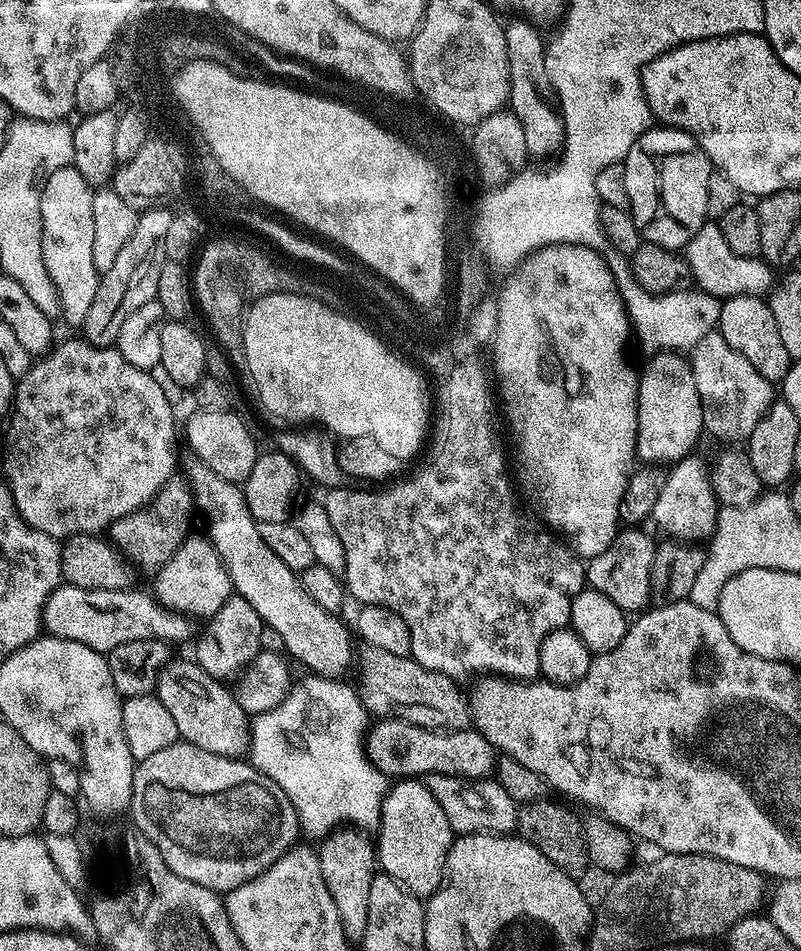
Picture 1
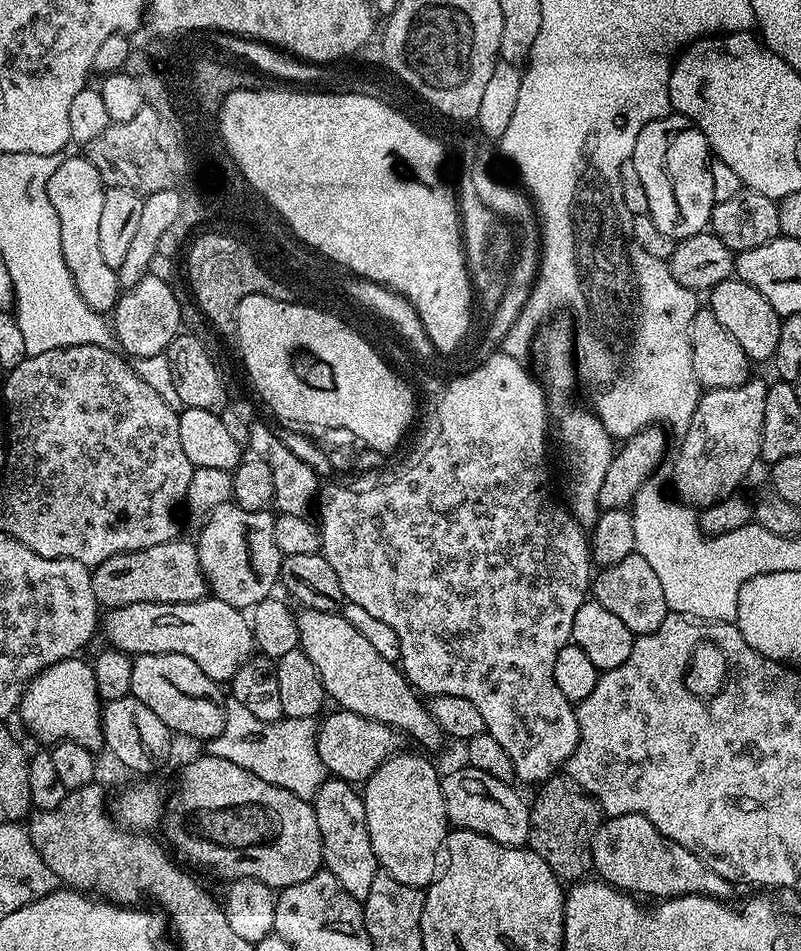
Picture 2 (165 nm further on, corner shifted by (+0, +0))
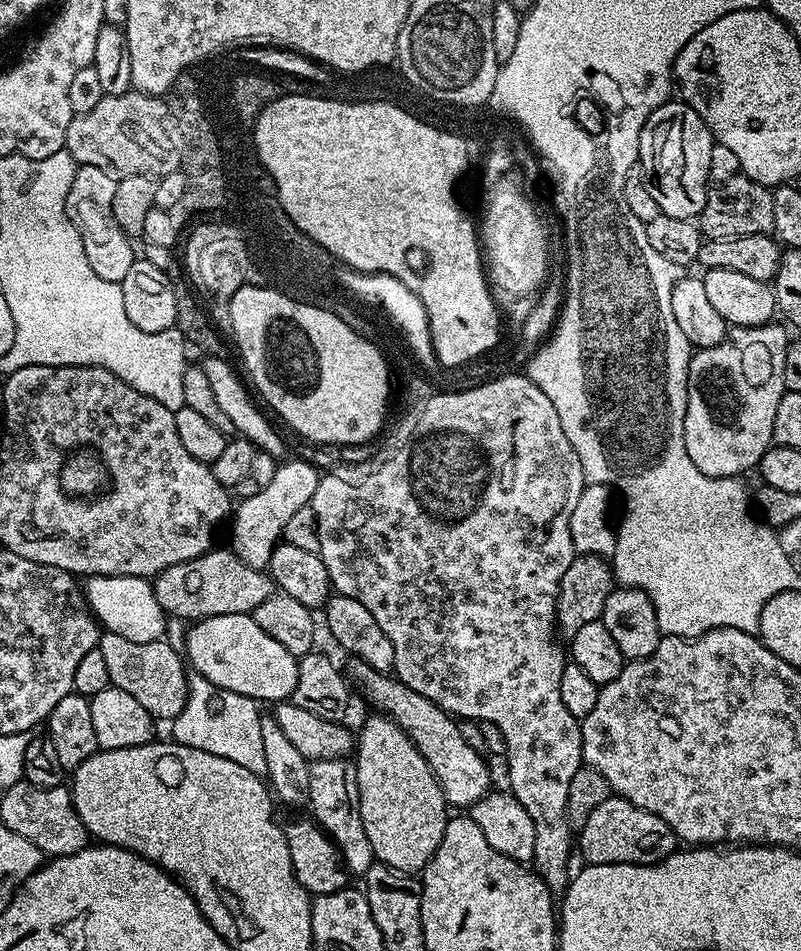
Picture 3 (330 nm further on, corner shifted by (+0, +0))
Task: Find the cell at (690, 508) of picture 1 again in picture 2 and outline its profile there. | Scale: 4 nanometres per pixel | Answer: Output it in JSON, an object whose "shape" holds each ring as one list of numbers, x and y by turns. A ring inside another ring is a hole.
{"shape":[[749,378,733,388,710,388,701,395,690,426,679,441,680,454,672,470,671,491,681,504,699,510,741,491,740,483,760,460,767,393,765,381]]}

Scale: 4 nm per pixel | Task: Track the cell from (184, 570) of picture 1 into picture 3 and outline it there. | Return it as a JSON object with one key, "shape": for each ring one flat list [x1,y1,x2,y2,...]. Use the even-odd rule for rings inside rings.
{"shape":[[293,458,289,464,281,463,277,467,274,478,269,484,260,486,254,498,240,500,237,508,235,505,230,516,230,525,232,524,230,548,238,558,242,558,242,562,246,562,246,566,267,569,270,554,274,554,276,545,281,543,287,520,297,510,311,505,314,490,318,490,321,475,321,469,315,468,310,462]]}

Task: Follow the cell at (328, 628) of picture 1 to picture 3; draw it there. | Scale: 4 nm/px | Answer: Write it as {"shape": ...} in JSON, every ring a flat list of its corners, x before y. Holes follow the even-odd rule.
{"shape":[[352,658,347,661,346,672,353,681,360,683,364,696,373,704,377,713,390,716,414,742,414,746,426,758,430,770,436,775,436,781,444,792,444,799,456,810,471,809,487,796,490,791,492,776,488,773,485,757,474,746,469,746,466,738,462,738,459,723,449,713,444,712,430,698,422,698,414,690,410,690,395,675,376,672,366,662]]}

